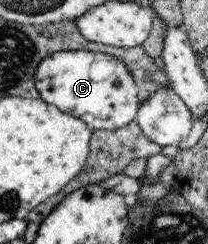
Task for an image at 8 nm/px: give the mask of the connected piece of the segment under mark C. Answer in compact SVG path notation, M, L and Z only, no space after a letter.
M62 50L42 59L35 75L35 88L40 99L54 104L75 118L81 118L93 131L117 130L131 124L137 118L138 86L126 65L114 56L89 50Z

